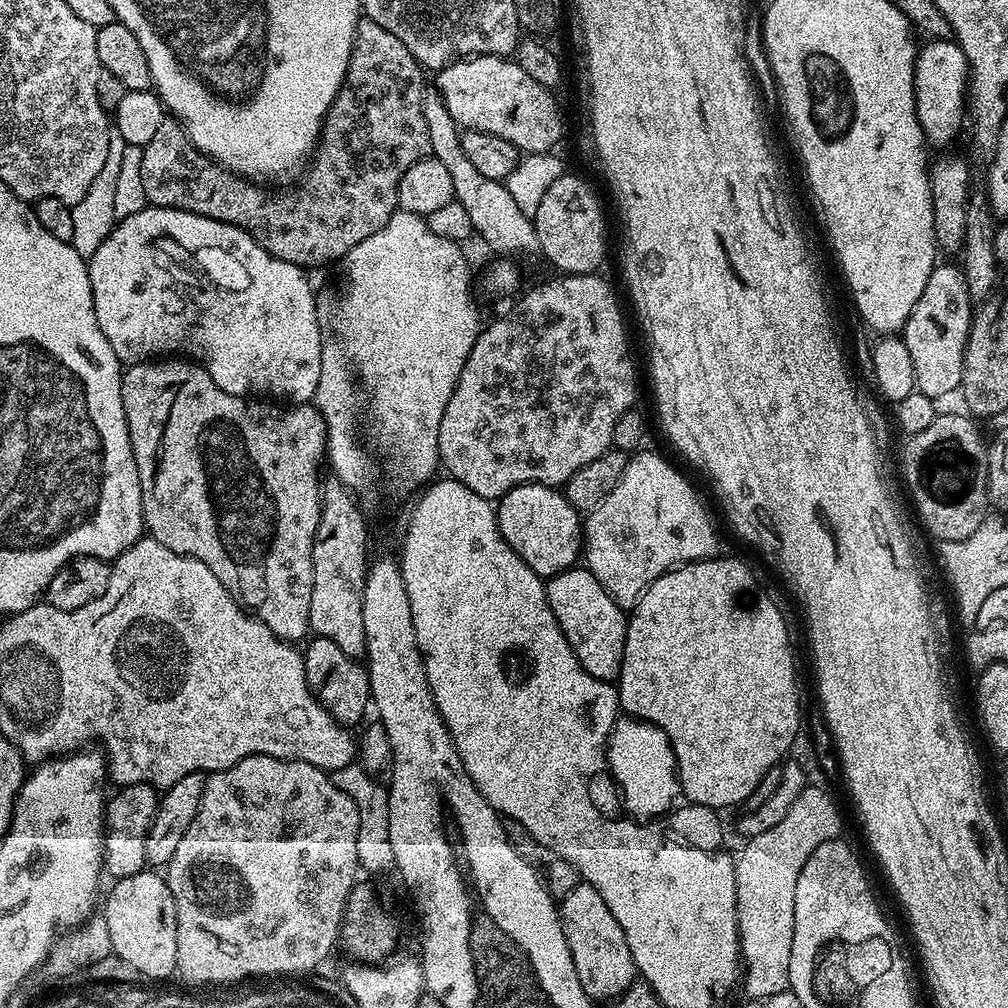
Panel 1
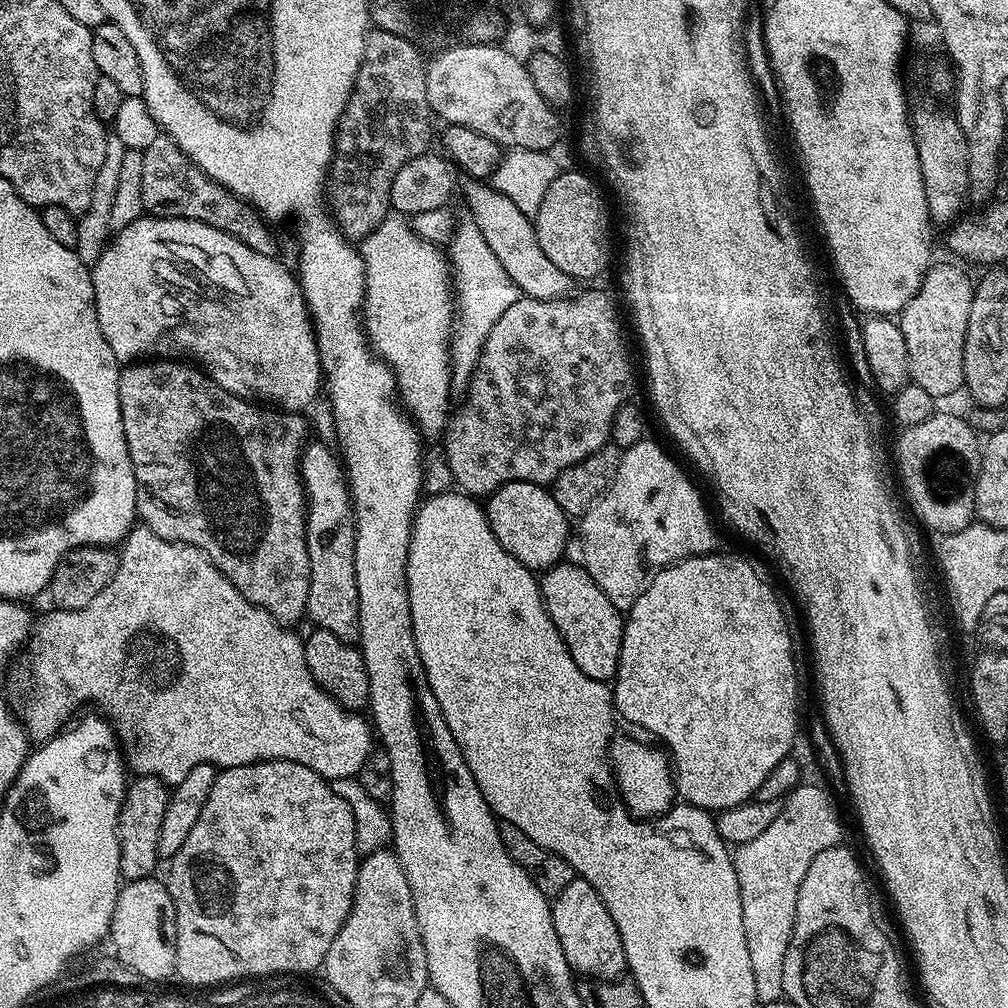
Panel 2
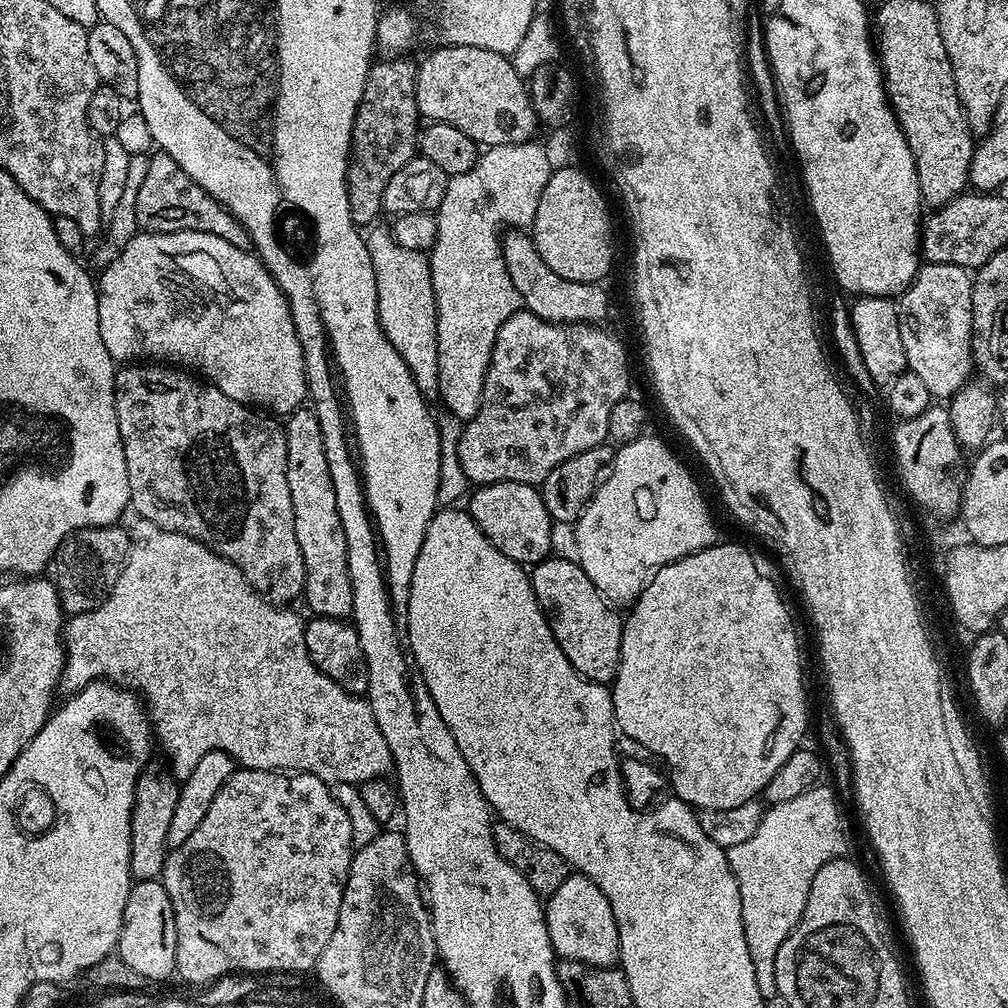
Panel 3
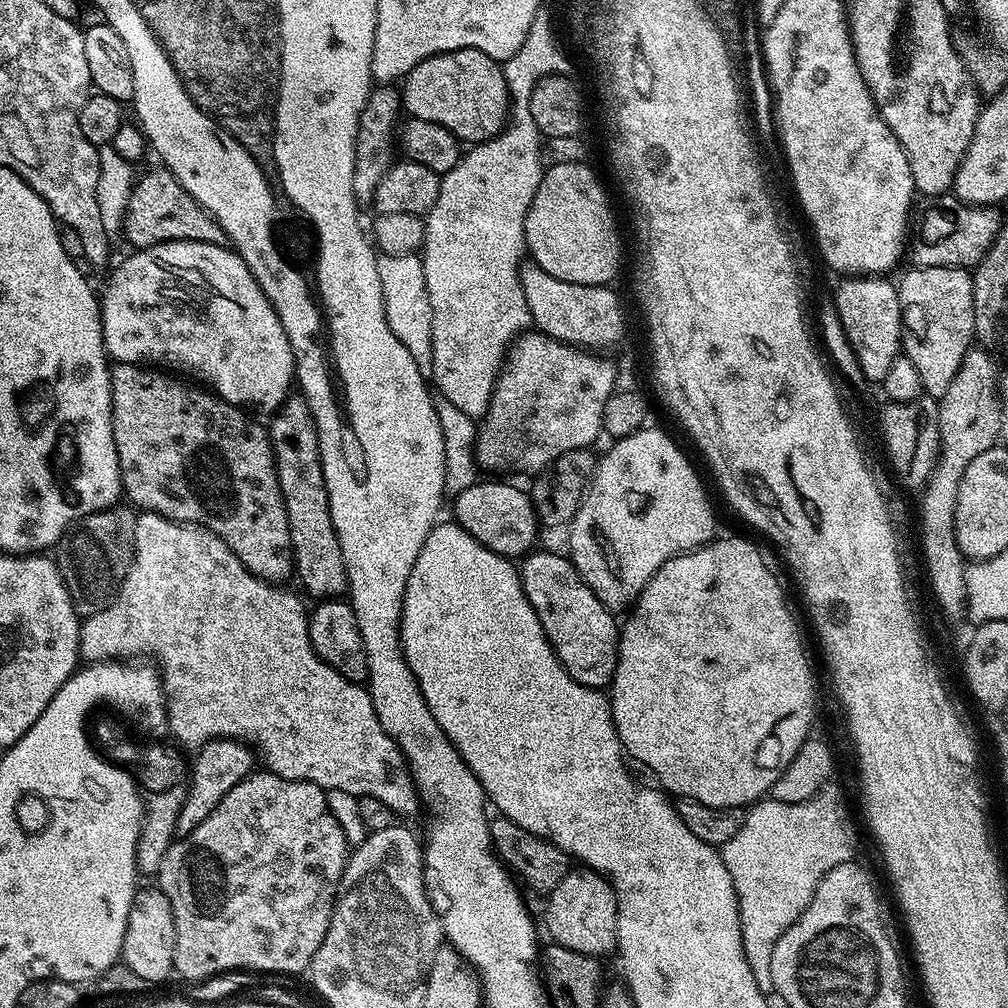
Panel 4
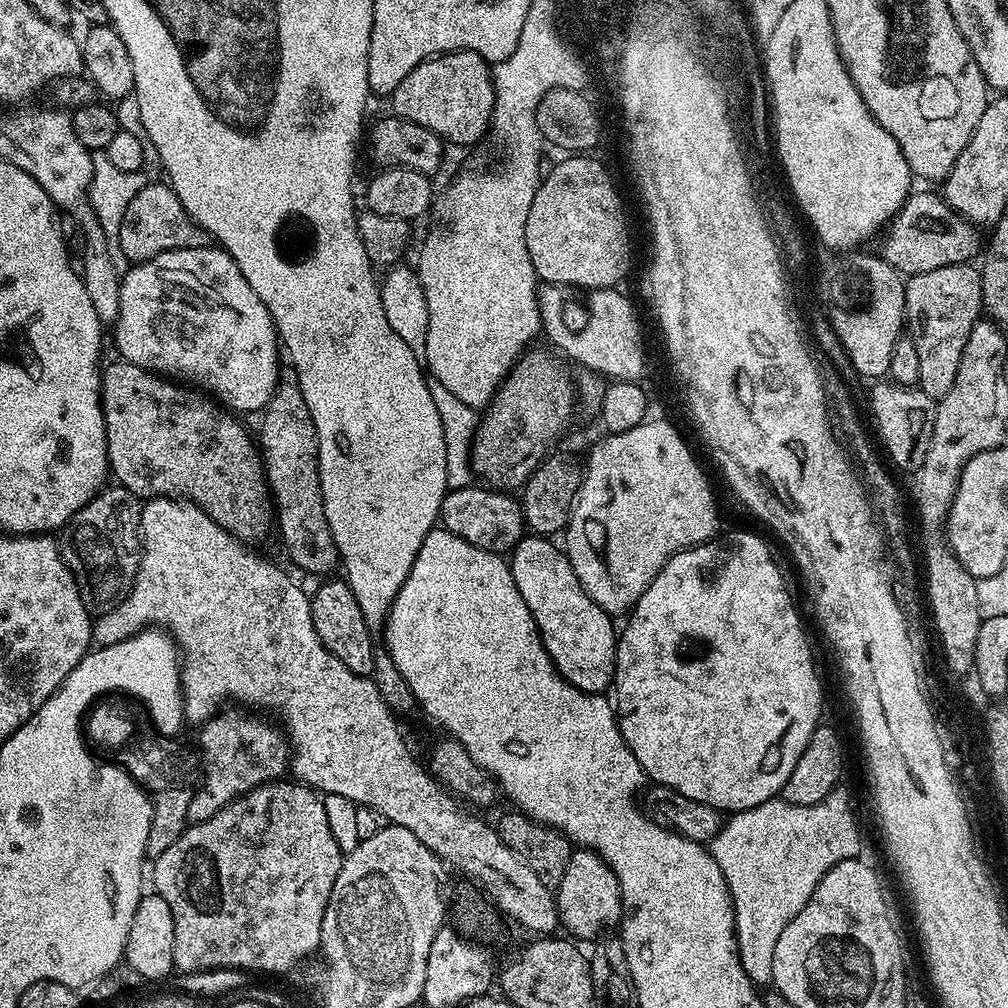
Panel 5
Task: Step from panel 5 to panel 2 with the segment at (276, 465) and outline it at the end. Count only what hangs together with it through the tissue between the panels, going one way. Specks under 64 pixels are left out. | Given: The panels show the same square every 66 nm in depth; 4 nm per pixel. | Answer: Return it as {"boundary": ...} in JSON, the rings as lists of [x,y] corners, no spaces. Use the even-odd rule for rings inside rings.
{"boundary":[[[324,442],[305,443],[300,453],[300,480],[304,484],[306,515],[304,537],[310,558],[310,594],[307,619],[330,634],[349,642],[359,641],[358,578],[354,566],[356,545],[356,515],[352,512],[352,498],[348,495],[346,473],[338,459]]]}

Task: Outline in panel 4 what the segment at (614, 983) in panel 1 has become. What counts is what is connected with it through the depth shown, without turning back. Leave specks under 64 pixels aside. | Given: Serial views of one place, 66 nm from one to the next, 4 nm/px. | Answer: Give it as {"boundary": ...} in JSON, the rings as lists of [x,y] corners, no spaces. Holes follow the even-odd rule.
{"boundary":[[[573,867],[566,874],[566,878],[562,878],[562,882],[558,882],[556,889],[547,893],[546,900],[548,900],[548,905],[544,908],[544,924],[548,927],[549,934],[552,935],[550,938],[552,944],[560,944],[566,950],[574,950],[597,958],[605,958],[604,956],[610,955],[611,952],[613,955],[617,951],[616,919],[618,918],[618,910],[616,908],[616,892],[606,877],[598,875],[592,868]]]}

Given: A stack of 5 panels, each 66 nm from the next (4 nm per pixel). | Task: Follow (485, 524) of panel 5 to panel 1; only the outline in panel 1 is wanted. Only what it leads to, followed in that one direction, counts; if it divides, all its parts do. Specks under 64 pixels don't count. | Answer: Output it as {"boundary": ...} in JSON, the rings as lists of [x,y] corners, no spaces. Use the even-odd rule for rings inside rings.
{"boundary":[[[523,484],[501,496],[495,505],[502,538],[542,578],[573,567],[582,556],[582,516],[563,491],[544,484]],[[577,559],[577,560],[576,560]]]}

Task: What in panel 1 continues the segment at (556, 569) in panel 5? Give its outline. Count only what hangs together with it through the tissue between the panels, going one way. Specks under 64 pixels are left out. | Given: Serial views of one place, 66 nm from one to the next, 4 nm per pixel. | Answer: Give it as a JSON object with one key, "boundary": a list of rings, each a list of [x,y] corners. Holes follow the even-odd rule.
{"boundary":[[[573,566],[556,576],[547,577],[544,589],[550,610],[566,642],[570,642],[570,650],[574,650],[582,670],[599,680],[615,681],[624,661],[628,629],[625,609],[617,606],[602,582],[598,582],[586,566]]]}

